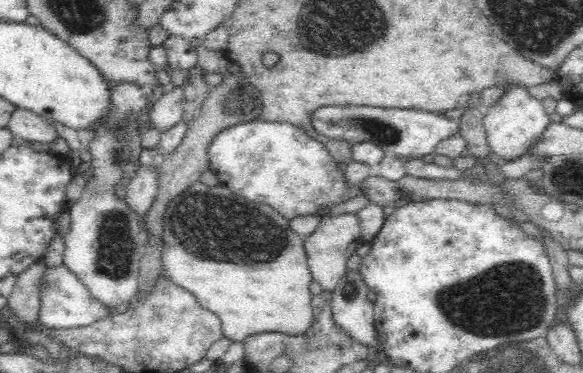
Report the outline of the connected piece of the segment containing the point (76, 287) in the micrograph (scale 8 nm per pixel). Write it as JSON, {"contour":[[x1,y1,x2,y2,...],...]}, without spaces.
{"contour":[[63,263,43,270,43,276,39,278,39,284,37,284,37,295,39,295,39,314,36,322,39,326,50,329,76,329,89,326,89,324,96,320,105,316,113,316,115,312,120,311,113,310,111,314,103,313,103,305,90,295,87,287,79,280,79,277,73,274]]}

